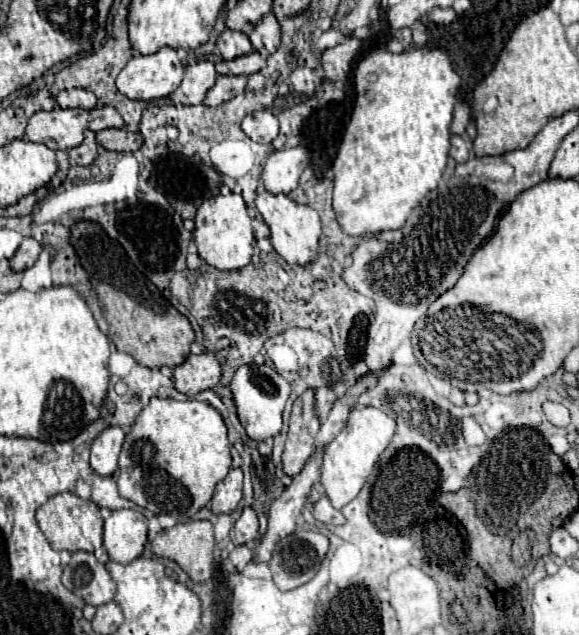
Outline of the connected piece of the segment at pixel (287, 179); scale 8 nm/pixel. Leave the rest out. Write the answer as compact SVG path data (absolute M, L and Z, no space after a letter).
M304 145L274 151L264 165L264 173L262 173L264 187L270 193L294 191L298 187L298 179L300 179L302 171L308 167L308 163L310 163L310 157L308 157L308 149Z

